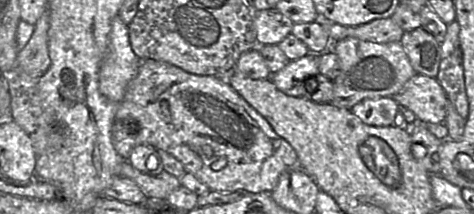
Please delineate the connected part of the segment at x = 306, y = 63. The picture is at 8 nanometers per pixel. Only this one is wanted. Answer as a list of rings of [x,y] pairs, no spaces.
[[[309,52],[305,56],[290,61],[269,79],[283,93],[293,97],[303,97],[306,93],[307,79],[319,73],[317,54]]]

